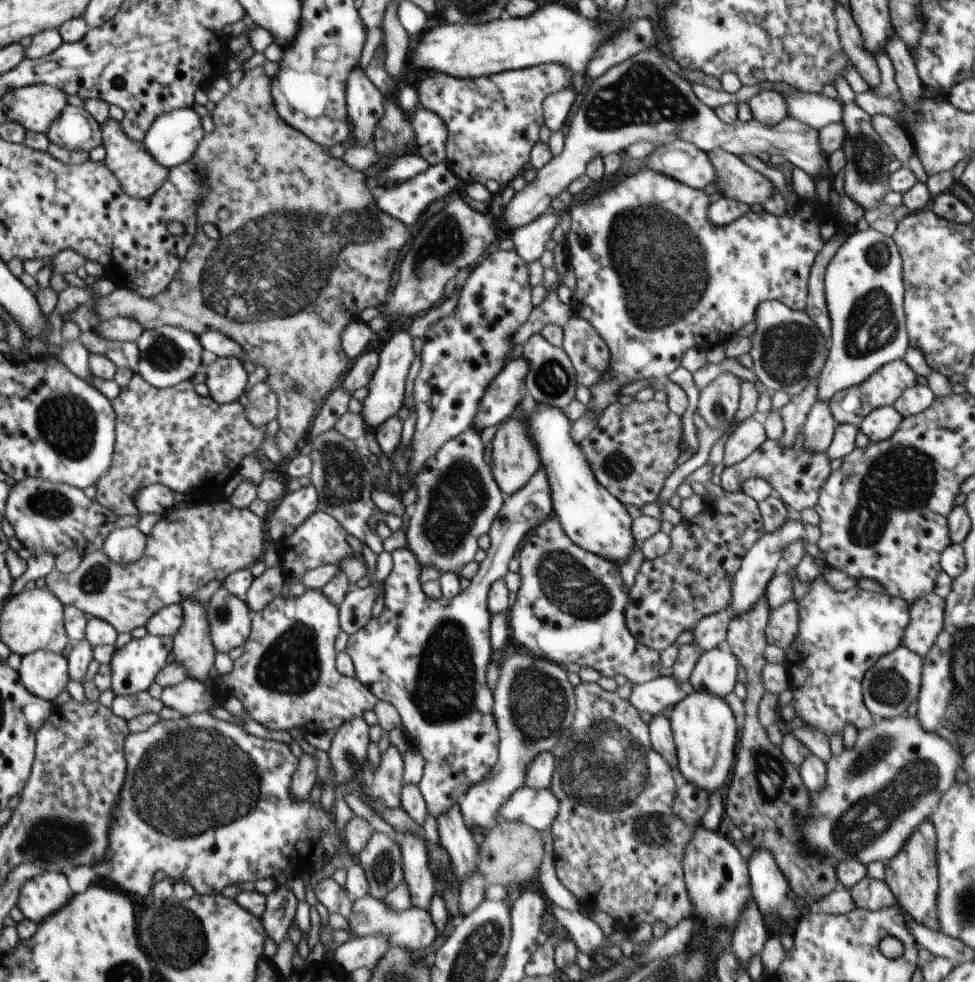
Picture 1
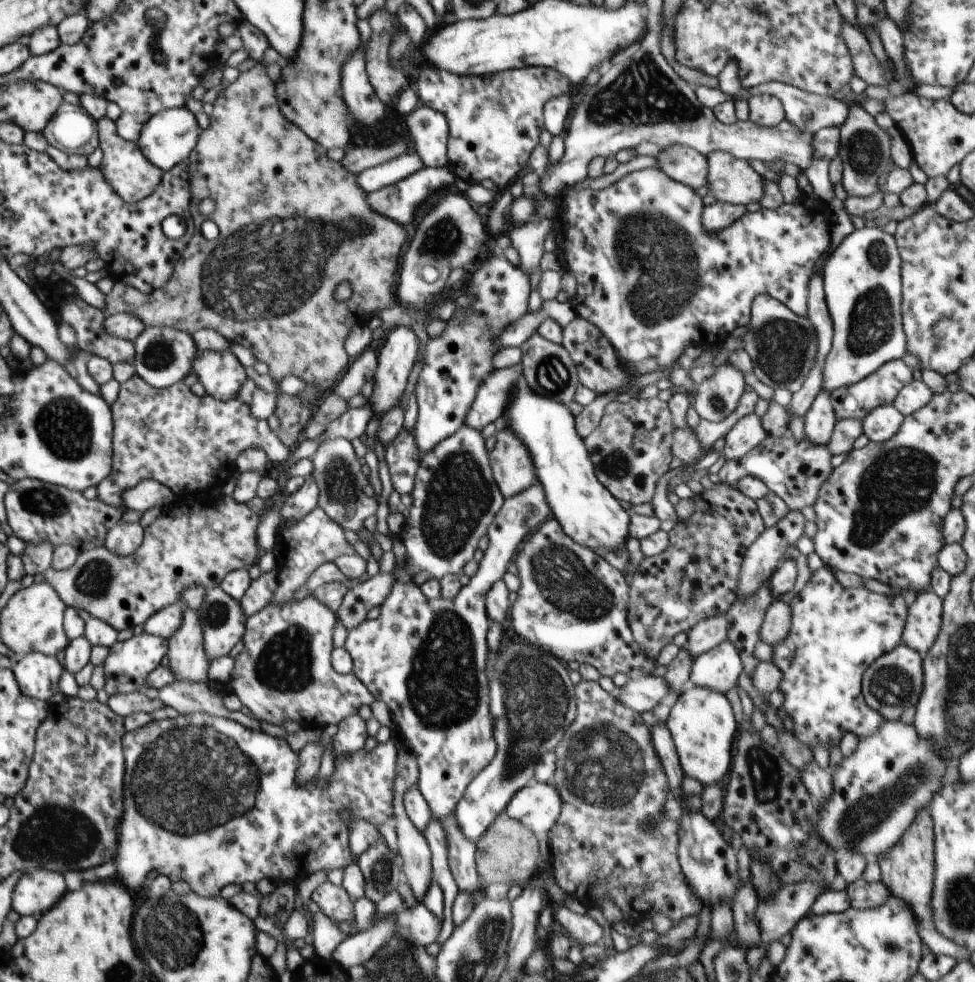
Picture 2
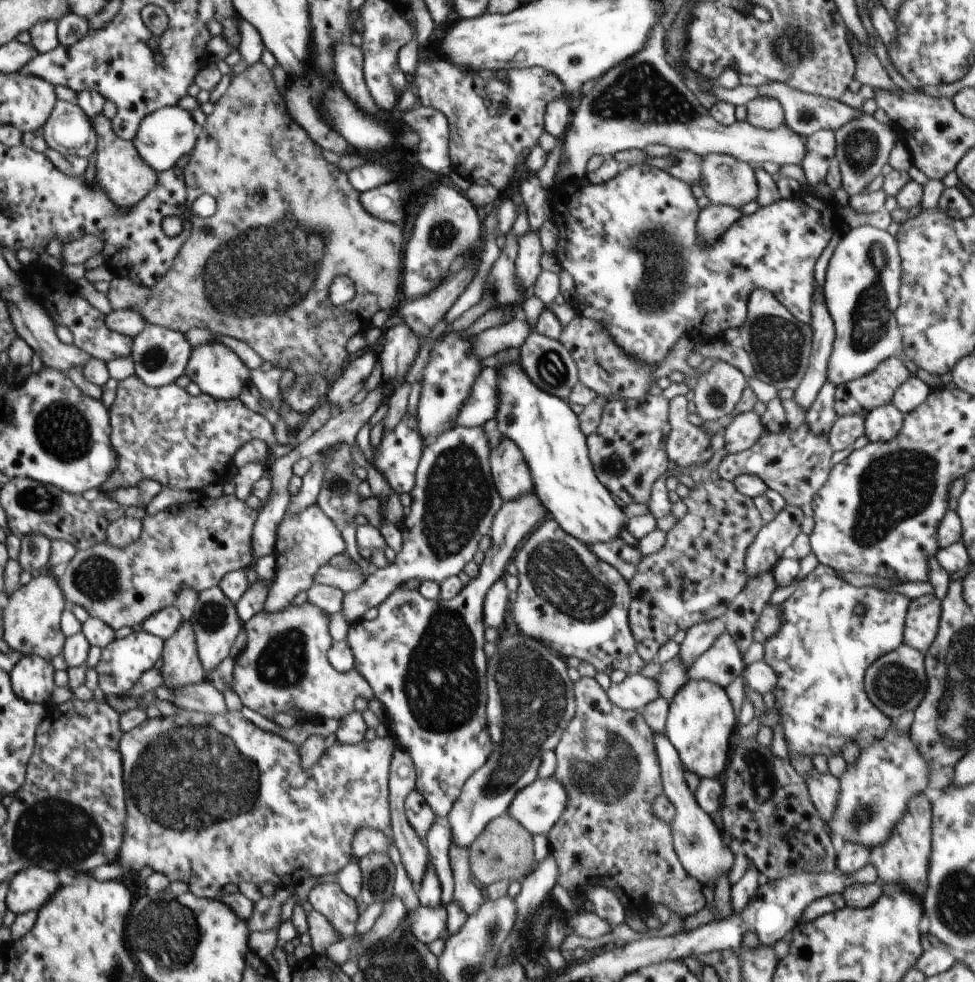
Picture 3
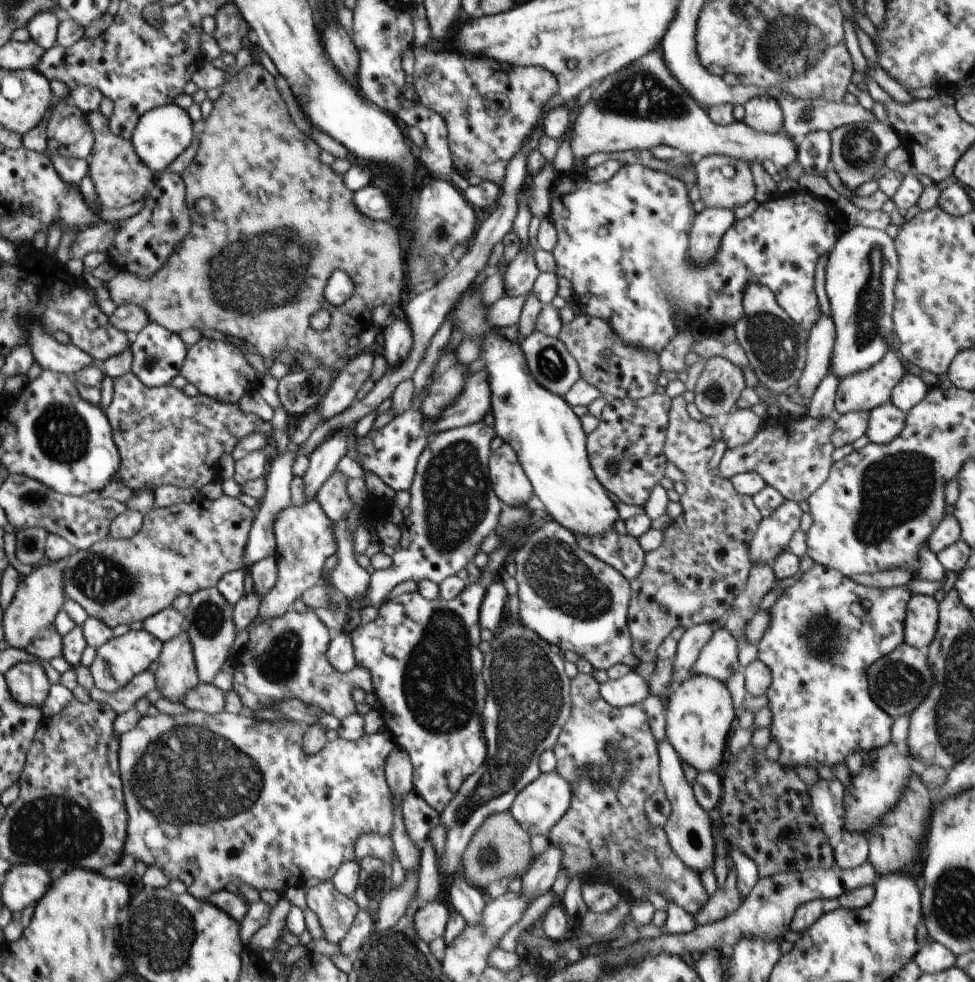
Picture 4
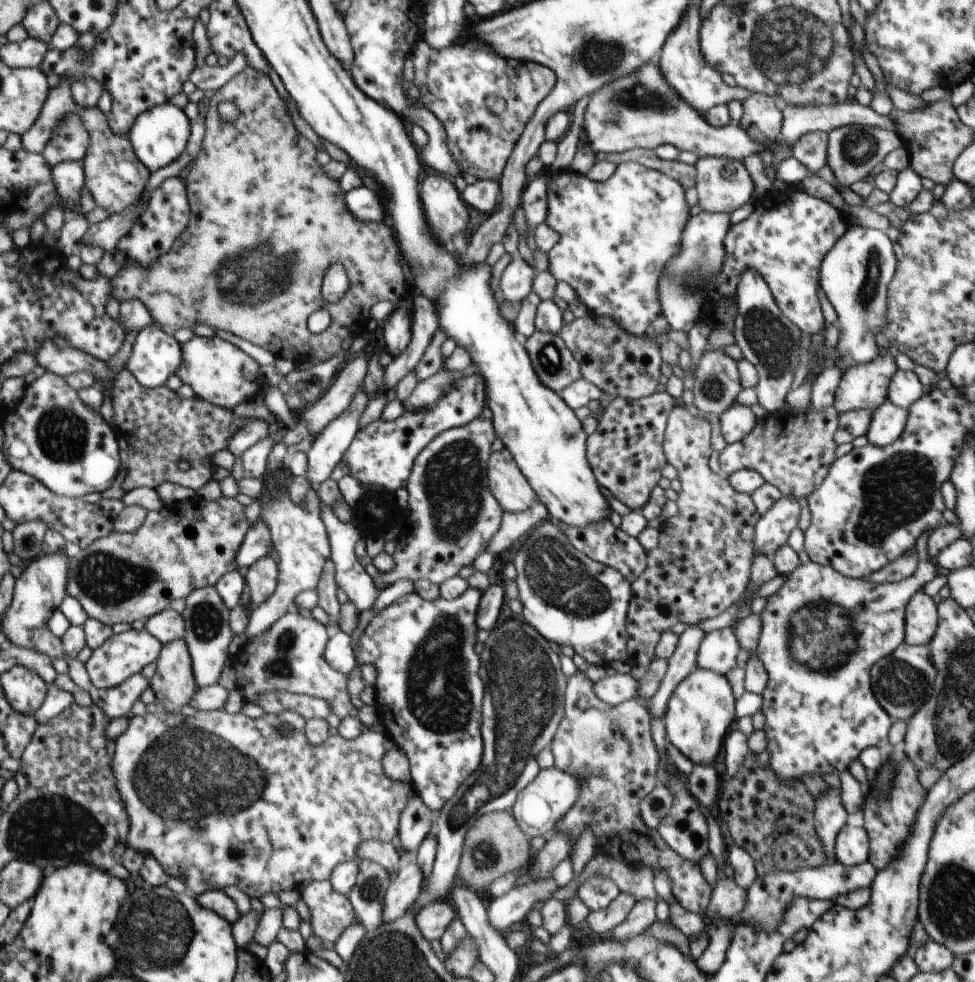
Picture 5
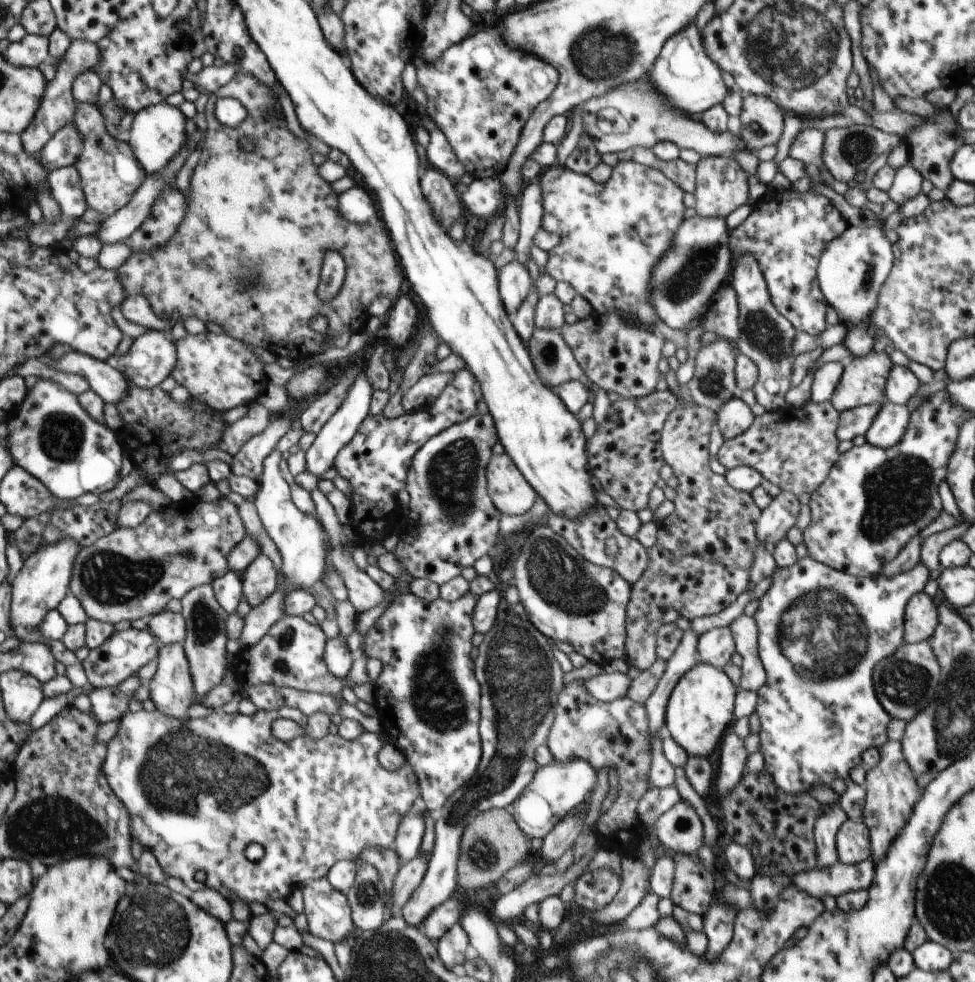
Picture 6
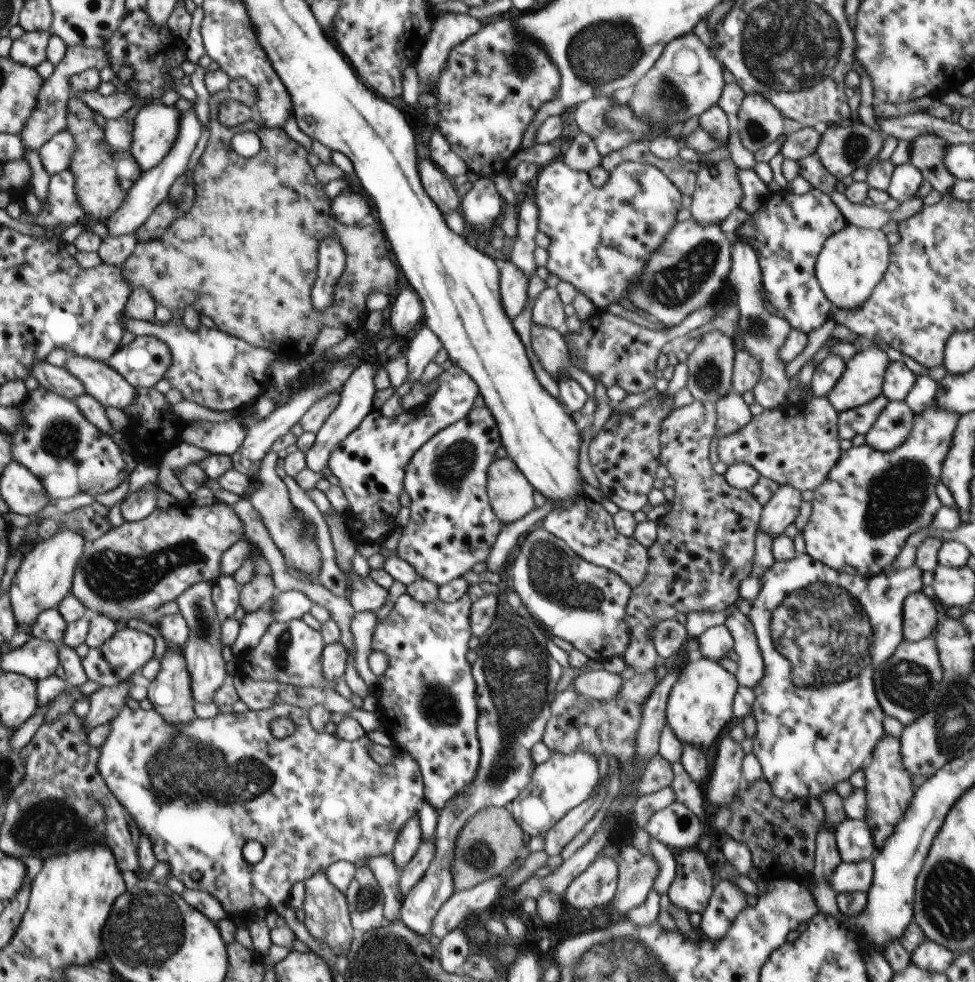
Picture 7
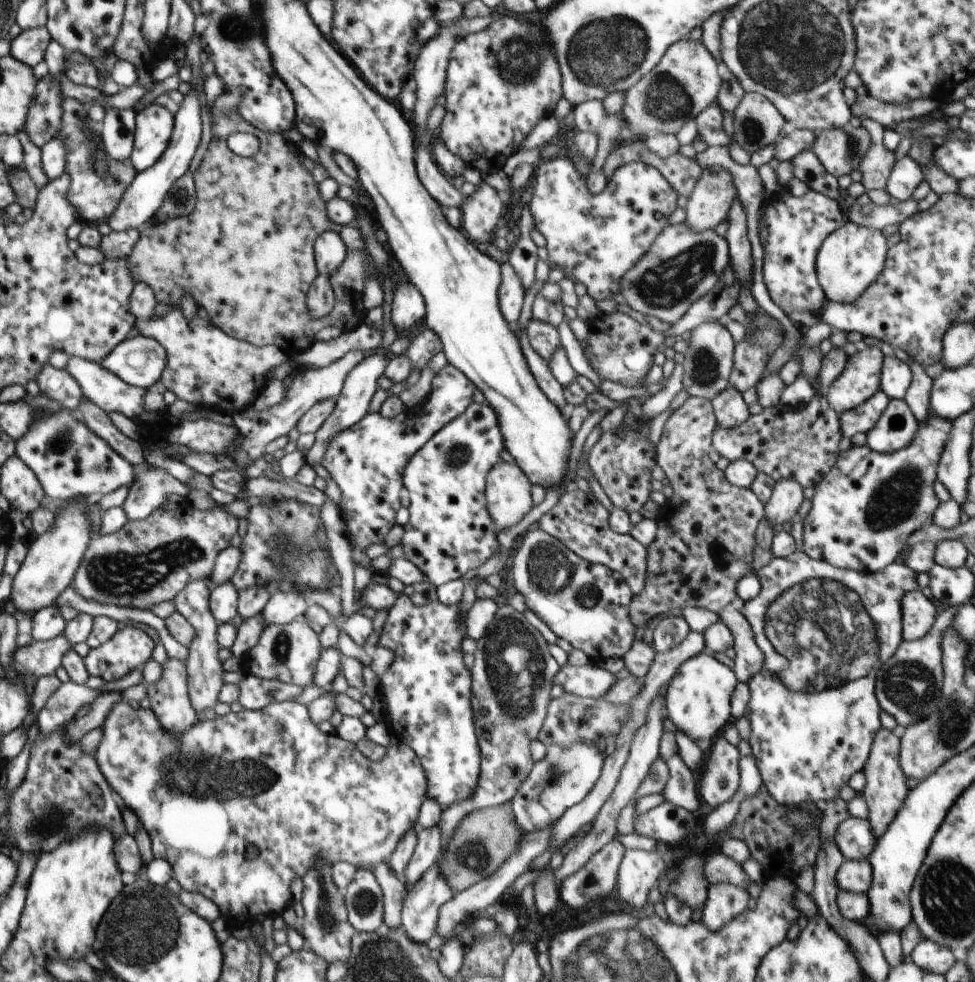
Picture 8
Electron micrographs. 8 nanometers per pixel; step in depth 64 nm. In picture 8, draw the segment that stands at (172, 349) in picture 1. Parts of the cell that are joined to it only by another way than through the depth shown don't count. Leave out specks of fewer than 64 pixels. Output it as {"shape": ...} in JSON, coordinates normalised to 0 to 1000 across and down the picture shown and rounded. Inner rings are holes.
{"shape":[[[142,341],[125,347],[103,371],[127,389],[153,397],[167,383],[171,365],[161,345]]]}

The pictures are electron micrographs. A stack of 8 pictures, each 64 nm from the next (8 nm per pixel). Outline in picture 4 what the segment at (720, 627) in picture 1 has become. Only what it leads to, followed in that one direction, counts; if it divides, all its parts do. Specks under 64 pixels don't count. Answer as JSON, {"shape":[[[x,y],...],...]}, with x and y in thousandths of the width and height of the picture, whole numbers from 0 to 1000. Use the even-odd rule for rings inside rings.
{"shape":[[[730,634],[712,636],[705,640],[694,656],[694,665],[690,670],[689,695],[698,696],[711,687],[710,679],[721,658],[734,644]]]}

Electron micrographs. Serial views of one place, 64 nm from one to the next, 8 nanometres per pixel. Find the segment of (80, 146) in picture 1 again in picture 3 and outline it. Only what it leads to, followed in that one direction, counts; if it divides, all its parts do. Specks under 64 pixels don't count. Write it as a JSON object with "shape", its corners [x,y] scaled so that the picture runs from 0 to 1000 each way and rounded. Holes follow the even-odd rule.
{"shape":[[[59,102],[43,133],[49,149],[62,157],[89,161],[99,153],[99,134],[95,124],[77,104]]]}

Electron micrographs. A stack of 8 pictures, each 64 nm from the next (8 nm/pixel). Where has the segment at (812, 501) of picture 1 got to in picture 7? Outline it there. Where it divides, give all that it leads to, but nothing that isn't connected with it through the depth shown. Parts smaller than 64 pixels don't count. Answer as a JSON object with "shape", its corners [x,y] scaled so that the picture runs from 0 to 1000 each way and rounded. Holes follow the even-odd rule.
{"shape":[[[831,404],[816,412],[786,418],[773,423],[757,440],[736,446],[734,456],[737,468],[749,474],[765,471],[772,475],[782,486],[800,494],[813,495],[819,502],[837,499],[859,470],[862,446],[861,420],[848,404]]]}

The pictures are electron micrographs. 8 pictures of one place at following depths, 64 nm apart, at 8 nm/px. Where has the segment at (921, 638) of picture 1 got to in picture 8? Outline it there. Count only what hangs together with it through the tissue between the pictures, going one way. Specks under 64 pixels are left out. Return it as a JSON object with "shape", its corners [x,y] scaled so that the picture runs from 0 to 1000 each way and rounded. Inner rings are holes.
{"shape":[[[945,601],[929,604],[924,611],[926,652],[938,653],[949,649],[959,634],[965,618],[952,610]]]}

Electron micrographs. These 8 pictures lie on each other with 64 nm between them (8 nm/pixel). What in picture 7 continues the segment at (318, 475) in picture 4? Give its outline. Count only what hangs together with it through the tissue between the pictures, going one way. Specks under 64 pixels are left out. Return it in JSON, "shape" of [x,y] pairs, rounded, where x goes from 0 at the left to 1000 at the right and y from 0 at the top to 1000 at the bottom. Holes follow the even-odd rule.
{"shape":[[[391,366],[385,371],[377,369],[369,370],[357,384],[357,387],[352,391],[350,406],[345,418],[336,424],[334,430],[330,433],[330,436],[323,442],[324,447],[321,453],[313,461],[313,469],[318,479],[330,481],[330,479],[336,475],[341,459],[346,454],[349,454],[349,451],[367,436],[367,433],[371,430],[372,426],[375,426],[376,422],[379,422],[383,419],[382,408],[385,399],[387,398],[384,394],[384,382],[386,375],[393,369],[394,368]]]}

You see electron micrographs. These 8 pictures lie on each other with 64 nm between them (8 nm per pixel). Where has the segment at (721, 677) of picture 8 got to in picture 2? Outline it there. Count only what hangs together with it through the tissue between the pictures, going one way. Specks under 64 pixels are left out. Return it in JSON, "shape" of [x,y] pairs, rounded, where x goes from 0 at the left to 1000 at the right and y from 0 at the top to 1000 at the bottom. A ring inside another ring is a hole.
{"shape":[[[712,700],[697,706],[682,736],[688,745],[703,790],[714,793],[721,800],[739,798],[749,784],[753,760],[760,743],[744,708],[724,700]]]}

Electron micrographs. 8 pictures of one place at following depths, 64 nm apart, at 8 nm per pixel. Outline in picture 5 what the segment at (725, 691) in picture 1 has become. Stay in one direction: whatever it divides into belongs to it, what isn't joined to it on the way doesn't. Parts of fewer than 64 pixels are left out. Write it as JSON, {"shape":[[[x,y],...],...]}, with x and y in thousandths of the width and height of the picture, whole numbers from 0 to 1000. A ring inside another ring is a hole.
{"shape":[[[749,638],[724,645],[715,664],[714,680],[724,681],[737,687],[755,679],[755,666],[759,662],[753,642]]]}

